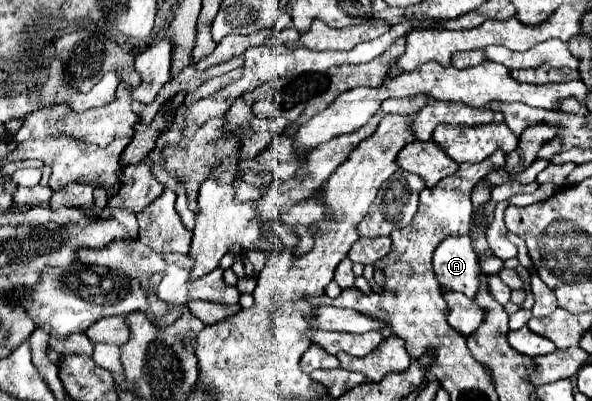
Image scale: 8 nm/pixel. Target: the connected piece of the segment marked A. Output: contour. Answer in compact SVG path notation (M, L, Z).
M450 236L434 250L434 272L440 286L448 292L462 292L468 298L474 298L480 290L480 266L478 254L472 248L470 236Z

